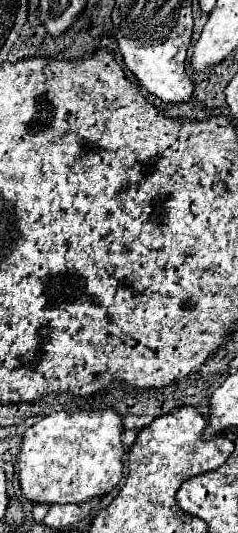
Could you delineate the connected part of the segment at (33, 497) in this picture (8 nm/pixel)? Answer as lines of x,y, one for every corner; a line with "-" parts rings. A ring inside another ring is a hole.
113,409
107,411
75,411
75,413
53,413
43,417
39,423
23,433
19,451
19,487
23,497
31,503
81,503
93,497
111,493
123,479
123,445
121,445
121,417

